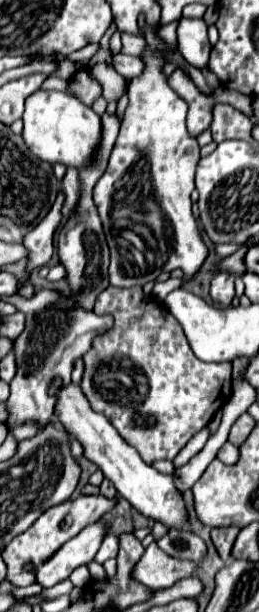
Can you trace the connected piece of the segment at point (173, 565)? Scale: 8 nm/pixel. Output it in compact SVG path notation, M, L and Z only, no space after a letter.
M153 541L145 549L145 553L137 561L137 565L133 567L131 577L149 589L163 589L163 587L171 587L175 581L179 581L183 577L189 577L193 571L195 571L195 563L171 559Z

